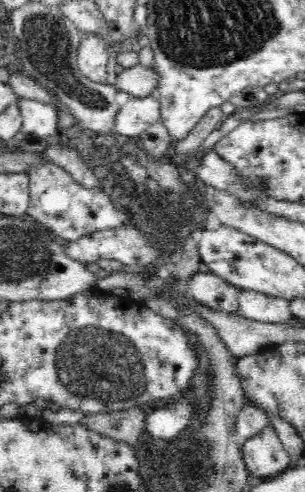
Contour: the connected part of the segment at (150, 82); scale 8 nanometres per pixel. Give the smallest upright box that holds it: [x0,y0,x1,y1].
[116,62,161,98]

